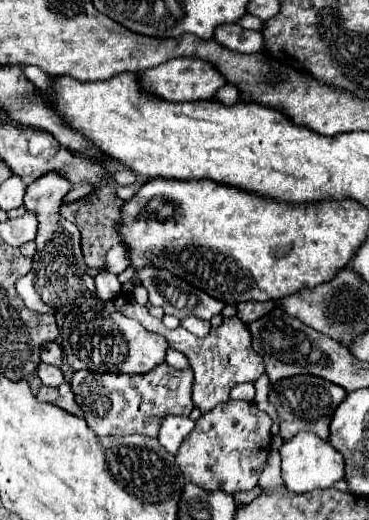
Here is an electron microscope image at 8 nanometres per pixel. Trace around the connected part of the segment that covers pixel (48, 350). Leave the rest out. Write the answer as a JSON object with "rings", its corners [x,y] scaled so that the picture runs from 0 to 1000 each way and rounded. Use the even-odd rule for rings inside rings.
{"rings":[[[125,660],[119,671],[114,671],[108,690],[114,690],[119,698],[136,698],[136,702],[152,702],[152,706],[168,706],[168,671],[163,671],[152,660]]]}

